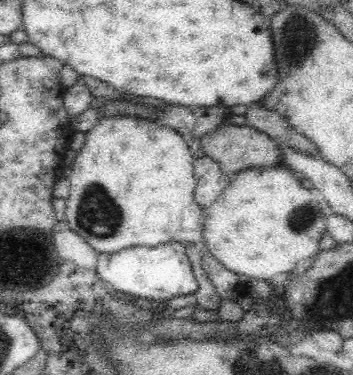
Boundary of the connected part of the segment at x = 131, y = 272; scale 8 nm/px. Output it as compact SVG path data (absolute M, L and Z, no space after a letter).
M170 242L156 247L129 247L116 253L98 254L97 276L118 291L146 297L146 299L173 299L195 293L198 289L191 261L183 243Z

